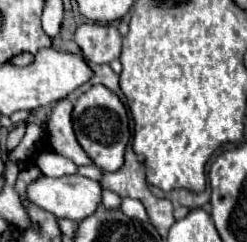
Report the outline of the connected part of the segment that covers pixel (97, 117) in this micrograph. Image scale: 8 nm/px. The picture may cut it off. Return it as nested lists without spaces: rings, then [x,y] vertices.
[[[93,85],[87,93],[83,93],[73,109],[73,127],[77,141],[97,167],[101,167],[103,171],[117,171],[121,163],[125,163],[125,149],[131,139],[129,117],[125,105],[113,91],[103,85]]]

